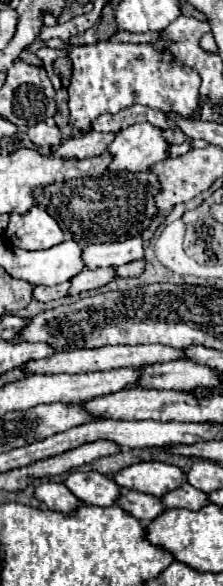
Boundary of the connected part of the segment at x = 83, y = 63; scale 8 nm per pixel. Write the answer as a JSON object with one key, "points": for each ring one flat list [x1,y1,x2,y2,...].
{"points":[[48,40,46,46,66,50,74,64,72,82,68,88,70,122,80,132,92,132,92,124,100,114,116,114,134,104,160,110,162,114,180,114,182,118,194,116,200,108,200,76,186,64,178,64,166,50,158,50,152,44,122,44,102,40,96,44,72,46,64,40]]}

